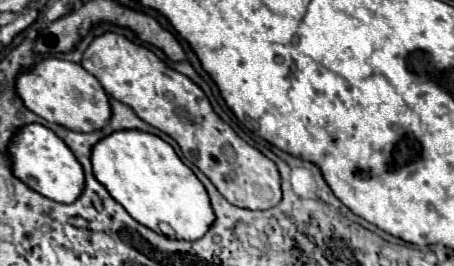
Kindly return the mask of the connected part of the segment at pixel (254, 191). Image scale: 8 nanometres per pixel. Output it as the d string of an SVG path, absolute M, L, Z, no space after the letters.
M105 33L103 37L93 39L83 53L81 65L99 79L103 89L115 101L129 105L145 123L173 137L183 155L211 179L229 203L251 211L263 211L281 201L281 177L277 165L225 125L213 113L205 93L189 77L169 69L153 51L131 43L123 35Z

